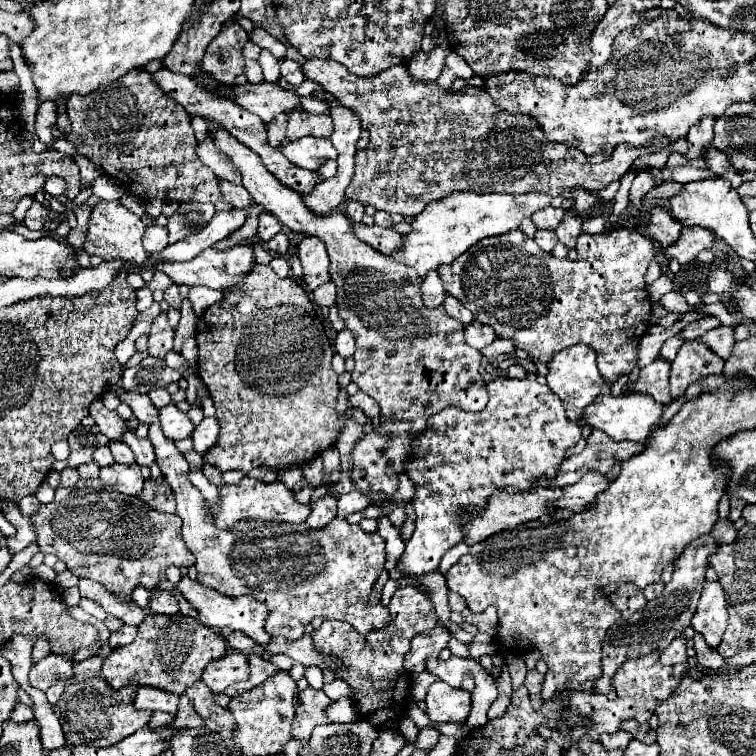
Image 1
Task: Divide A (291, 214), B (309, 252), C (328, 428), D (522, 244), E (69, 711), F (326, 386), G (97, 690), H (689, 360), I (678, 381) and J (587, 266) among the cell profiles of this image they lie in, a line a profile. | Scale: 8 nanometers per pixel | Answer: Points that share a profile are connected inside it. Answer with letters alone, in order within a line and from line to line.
A
B
C F
D J
E G
H I

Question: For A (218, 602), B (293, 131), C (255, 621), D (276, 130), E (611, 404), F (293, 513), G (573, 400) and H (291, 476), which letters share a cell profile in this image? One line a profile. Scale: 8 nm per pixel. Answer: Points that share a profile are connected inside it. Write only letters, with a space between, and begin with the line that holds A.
A C
B
D
E
F
G
H

